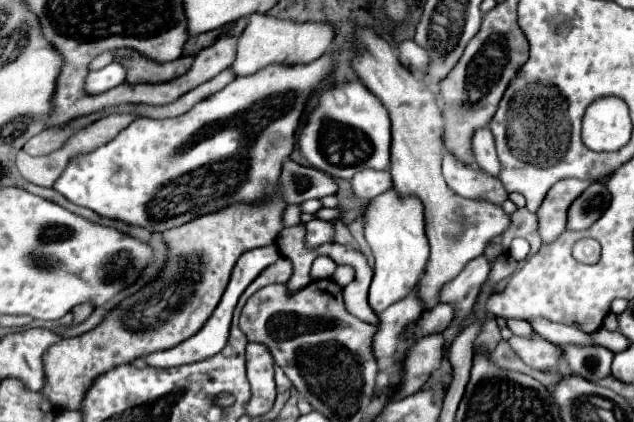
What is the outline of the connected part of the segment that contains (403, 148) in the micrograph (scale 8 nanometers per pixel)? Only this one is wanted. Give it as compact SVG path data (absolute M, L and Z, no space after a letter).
M359 30L359 54L353 60L353 68L363 84L379 96L391 116L391 176L395 184L395 192L399 196L415 196L423 202L425 210L425 236L431 246L431 256L425 268L425 274L419 280L417 296L423 302L423 312L435 308L439 304L439 294L451 278L455 278L461 268L481 256L485 246L501 234L507 224L507 214L491 204L479 200L467 200L455 196L443 180L441 160L443 160L443 116L439 98L435 92L427 88L427 84L401 66L397 52L379 38L373 30Z

